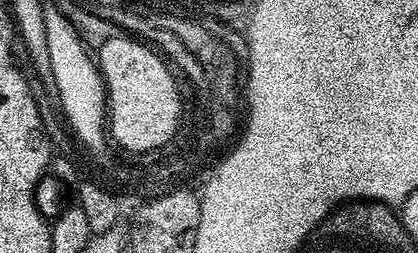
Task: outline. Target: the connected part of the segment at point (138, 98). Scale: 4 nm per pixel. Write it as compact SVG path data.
M130 36L110 39L100 46L97 61L107 83L109 132L116 147L142 149L163 142L175 124L176 101L181 96L174 76L167 71L168 63L150 45Z

